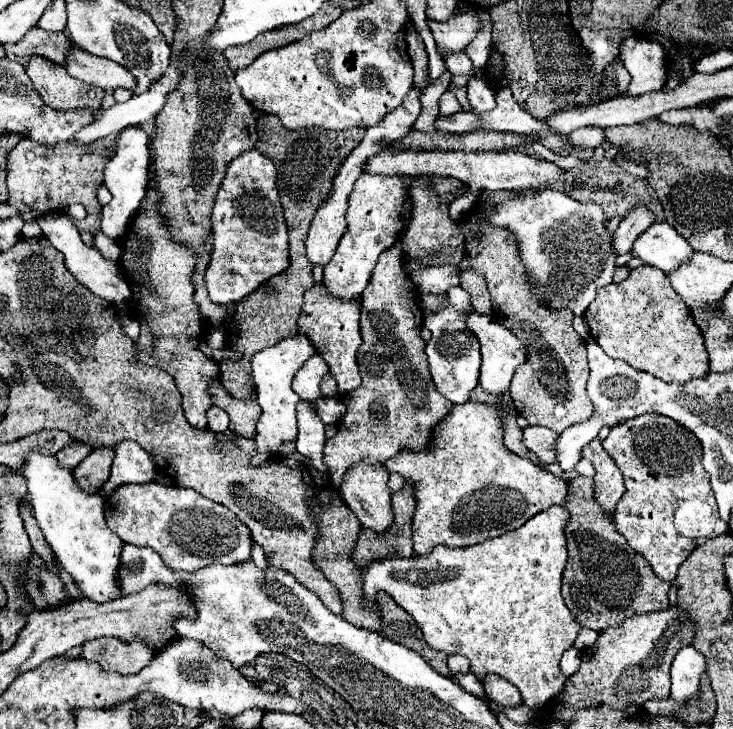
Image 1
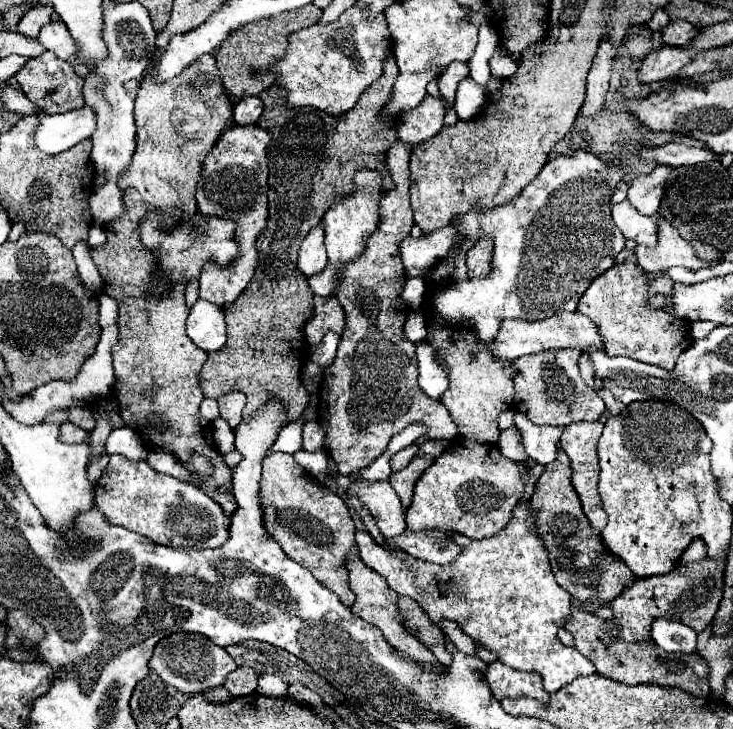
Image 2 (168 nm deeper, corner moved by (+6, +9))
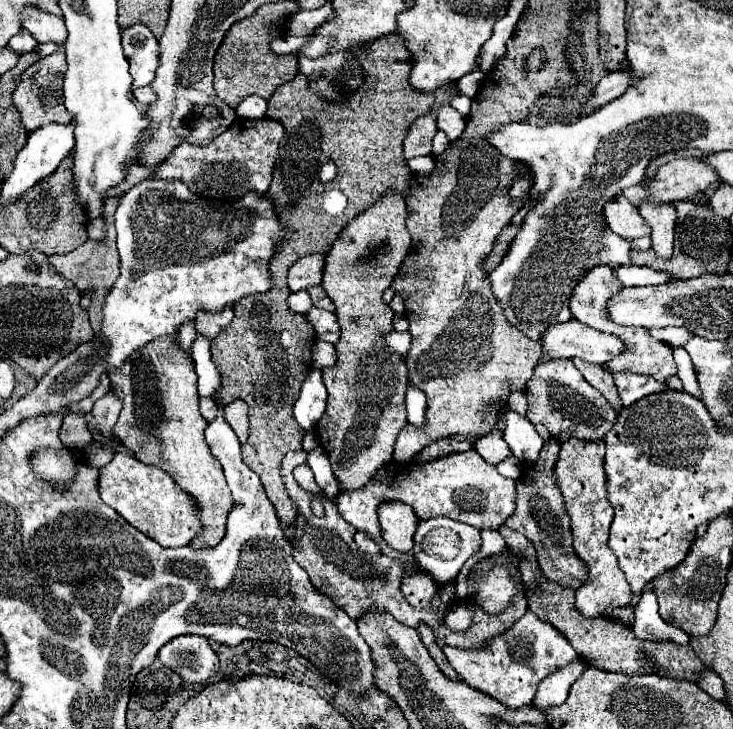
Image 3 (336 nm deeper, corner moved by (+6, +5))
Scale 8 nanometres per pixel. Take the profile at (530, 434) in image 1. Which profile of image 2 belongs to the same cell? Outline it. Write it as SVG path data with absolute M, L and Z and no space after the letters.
M509 427L509 429L501 431L501 437L499 437L497 445L499 445L499 451L513 461L527 461L529 459L529 455L525 455L521 435L517 435L515 427Z

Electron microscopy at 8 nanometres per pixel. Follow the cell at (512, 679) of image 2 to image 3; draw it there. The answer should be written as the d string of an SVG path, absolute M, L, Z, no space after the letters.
M527 611L511 629L491 641L485 641L481 647L459 649L445 645L443 653L467 685L483 691L509 709L531 705L537 693L537 683L549 673L561 669L563 663L571 663L571 659L577 657L569 641L553 625L543 623L533 611Z

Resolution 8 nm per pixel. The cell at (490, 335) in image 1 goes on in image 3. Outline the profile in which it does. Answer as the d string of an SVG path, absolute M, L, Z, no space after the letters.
M577 319L567 323L557 323L541 337L543 353L549 357L579 357L587 363L605 365L613 357L625 351L625 343L615 335L601 333Z

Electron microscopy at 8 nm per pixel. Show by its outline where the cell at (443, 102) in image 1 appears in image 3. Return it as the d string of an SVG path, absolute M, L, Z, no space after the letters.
M433 113L417 117L411 123L405 143L403 143L405 159L417 157L417 155L431 155L431 141L435 133L437 133L437 119Z

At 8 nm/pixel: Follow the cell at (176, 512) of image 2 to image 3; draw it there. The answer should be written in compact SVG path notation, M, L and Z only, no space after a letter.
M115 453L111 463L101 469L99 495L129 525L157 541L161 547L189 545L191 539L201 533L197 511L193 511L193 499L185 495L185 491L177 489L177 483L173 483L165 471L149 467L129 453Z

